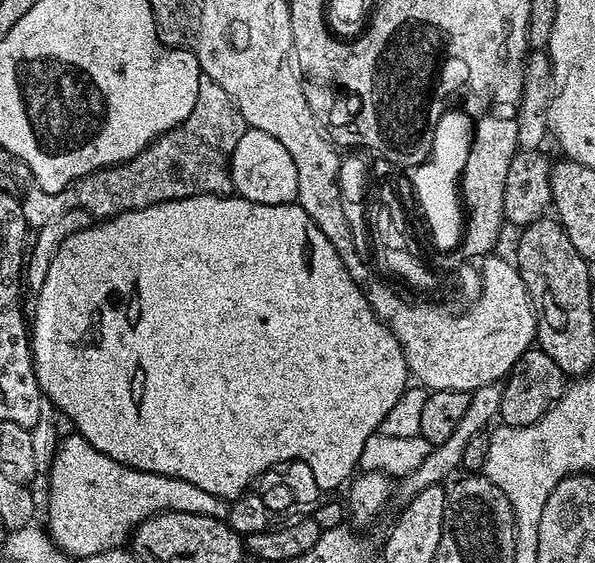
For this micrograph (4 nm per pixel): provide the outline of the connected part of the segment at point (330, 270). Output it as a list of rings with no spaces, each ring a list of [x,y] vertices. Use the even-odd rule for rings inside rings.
[[[203,193],[193,197],[183,197],[177,201],[159,201],[150,207],[142,207],[134,211],[119,213],[116,217],[97,220],[82,231],[70,235],[62,243],[62,247],[58,247],[58,251],[50,263],[50,271],[46,271],[46,283],[42,283],[42,287],[35,294],[35,297],[36,314],[33,317],[31,314],[30,317],[32,369],[36,372],[41,394],[59,412],[61,409],[72,420],[71,428],[87,439],[91,445],[98,447],[98,451],[102,451],[102,455],[110,455],[110,459],[114,459],[126,467],[138,471],[150,471],[174,479],[182,479],[186,483],[194,483],[194,487],[202,487],[202,491],[220,497],[229,503],[236,501],[251,486],[248,484],[255,477],[262,476],[263,469],[272,469],[275,465],[282,464],[283,461],[301,461],[302,464],[309,465],[310,468],[308,469],[314,477],[314,483],[318,483],[318,487],[322,491],[336,489],[340,484],[343,486],[345,483],[351,482],[357,472],[359,460],[362,456],[362,447],[365,446],[366,439],[378,432],[382,419],[386,419],[386,414],[390,412],[390,407],[394,407],[394,403],[398,403],[398,399],[410,385],[406,355],[402,351],[398,339],[394,339],[392,332],[374,315],[366,295],[360,290],[359,285],[350,275],[350,271],[346,271],[338,251],[334,251],[334,243],[330,243],[330,239],[326,239],[326,235],[322,235],[322,231],[318,231],[314,219],[310,219],[310,215],[306,215],[306,211],[298,203],[267,205],[266,203],[254,203],[250,199],[235,195]]]

